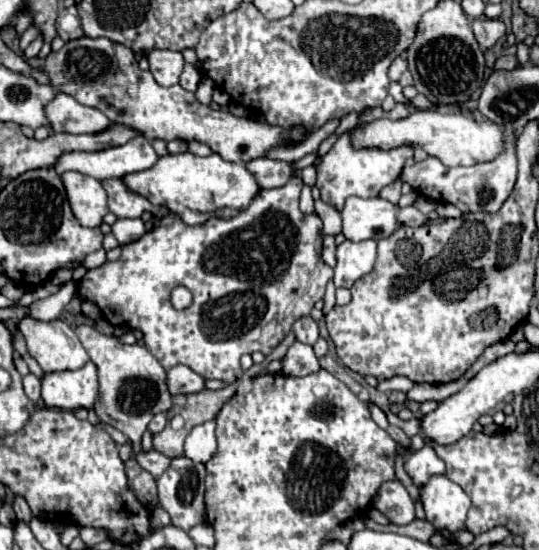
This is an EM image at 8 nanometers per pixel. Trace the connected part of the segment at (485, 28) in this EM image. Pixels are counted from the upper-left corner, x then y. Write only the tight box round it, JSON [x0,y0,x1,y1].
[472,17,506,49]

